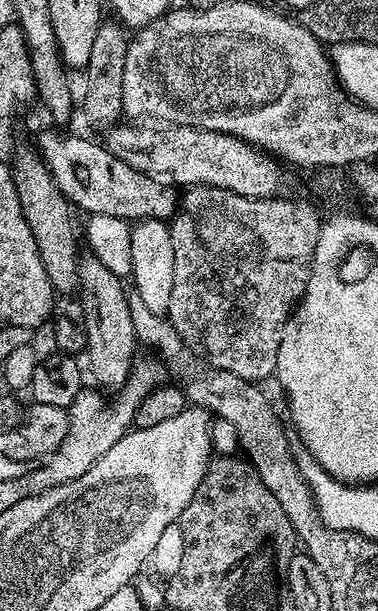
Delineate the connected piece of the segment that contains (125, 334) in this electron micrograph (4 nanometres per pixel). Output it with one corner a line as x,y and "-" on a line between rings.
92,256
82,257
80,261
78,261
77,283
79,285
79,295
81,294
81,314
83,317
85,317
85,324
83,322
83,331
84,331
84,349
83,350
85,354
89,353
89,366
87,362
88,373
89,373
89,370
91,373
93,373
94,380
98,382
98,383
97,382
94,382
94,383
96,383
96,385
100,387
102,391
116,392
120,390
122,384
126,382
126,380
128,380
129,373
132,372
133,370
133,363
135,361
135,355
138,353
138,351
136,352
136,350
139,350
137,333
135,332
135,324
131,320
131,308
129,307
129,304
131,301
130,295
129,296
125,295
125,290
123,287
121,287
121,286
124,286
122,279
117,278
115,276
115,272
111,272
111,268
106,268
105,265
103,265
102,262
98,260
98,258
94,258

